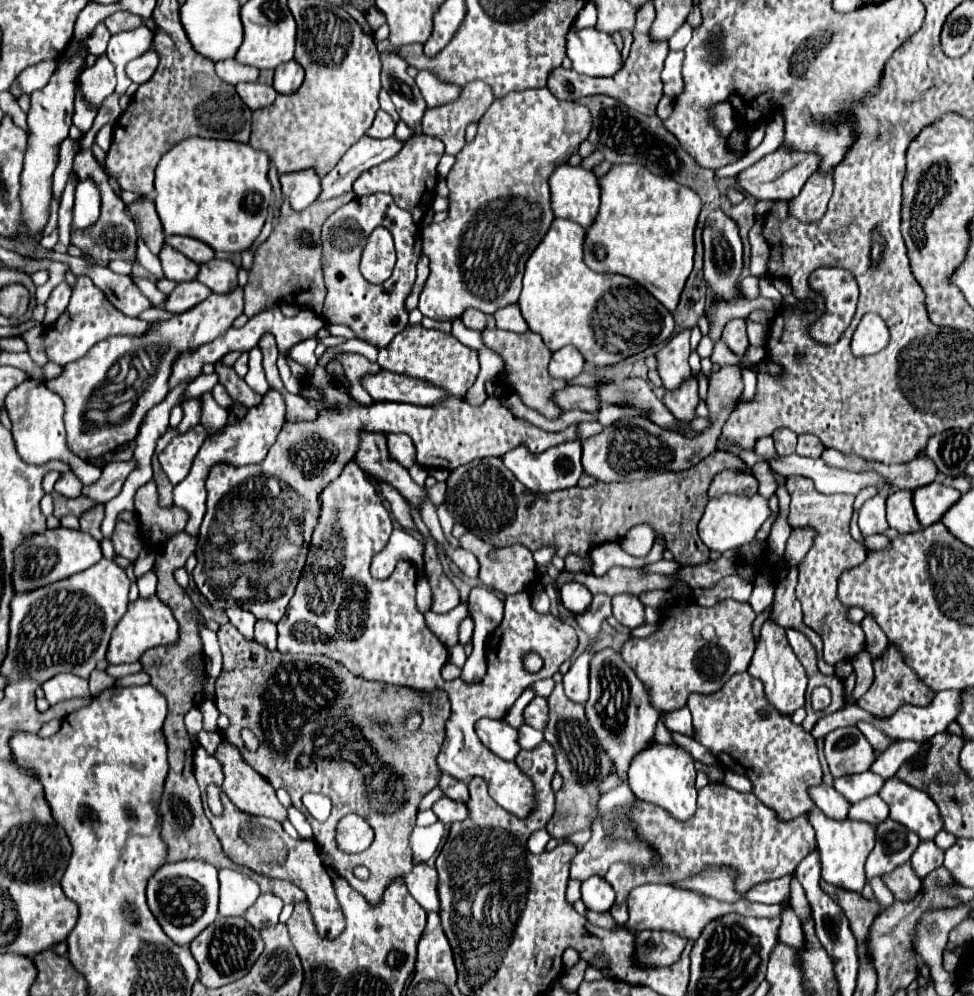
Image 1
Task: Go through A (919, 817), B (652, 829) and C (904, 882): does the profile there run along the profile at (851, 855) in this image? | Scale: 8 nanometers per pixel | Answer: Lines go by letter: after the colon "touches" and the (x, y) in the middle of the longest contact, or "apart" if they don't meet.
A: apart
B: touches (813, 829)
C: apart

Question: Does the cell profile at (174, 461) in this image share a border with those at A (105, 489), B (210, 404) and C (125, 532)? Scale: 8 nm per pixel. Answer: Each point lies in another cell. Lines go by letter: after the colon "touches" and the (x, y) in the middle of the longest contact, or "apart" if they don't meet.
A: apart
B: touches (204, 427)
C: apart

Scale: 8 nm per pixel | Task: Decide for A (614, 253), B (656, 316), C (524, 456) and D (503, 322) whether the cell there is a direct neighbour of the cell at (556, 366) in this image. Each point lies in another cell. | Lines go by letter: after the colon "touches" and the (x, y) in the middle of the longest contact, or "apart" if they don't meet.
A: apart
B: touches (574, 348)
C: apart
D: apart

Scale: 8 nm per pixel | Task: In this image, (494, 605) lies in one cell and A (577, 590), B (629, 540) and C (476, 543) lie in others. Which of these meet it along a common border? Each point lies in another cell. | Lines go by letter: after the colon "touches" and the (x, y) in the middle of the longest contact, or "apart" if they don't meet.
A: apart
B: apart
C: touches (491, 589)

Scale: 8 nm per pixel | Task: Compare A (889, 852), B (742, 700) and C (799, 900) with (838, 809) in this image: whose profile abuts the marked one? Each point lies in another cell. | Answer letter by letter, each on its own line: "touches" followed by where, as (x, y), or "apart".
A: apart
B: touches (810, 795)
C: apart

